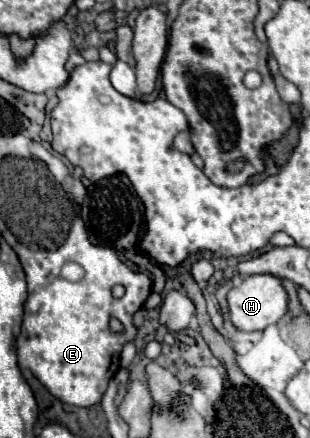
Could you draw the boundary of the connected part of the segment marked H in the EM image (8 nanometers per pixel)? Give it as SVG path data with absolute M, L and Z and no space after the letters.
M272 274L246 276L228 292L230 318L238 330L264 330L270 324L276 324L288 312L288 292L282 286L282 280Z

